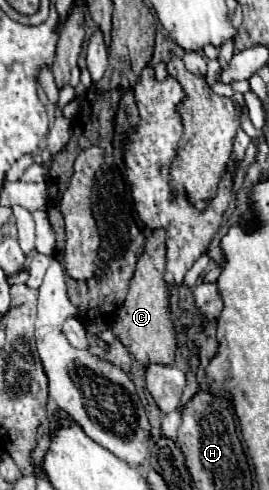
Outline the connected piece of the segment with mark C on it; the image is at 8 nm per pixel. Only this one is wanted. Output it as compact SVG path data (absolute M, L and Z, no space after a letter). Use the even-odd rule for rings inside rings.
M153 230L153 234L145 242L143 256L137 262L137 270L135 270L135 276L131 280L127 300L121 306L121 310L117 312L119 320L115 320L113 326L111 326L115 338L119 338L121 344L125 344L129 354L133 354L135 360L141 366L149 366L149 364L169 366L175 360L177 344L175 344L173 322L169 320L169 312L167 312L169 286L163 280L165 252L167 252L165 232L163 230Z

